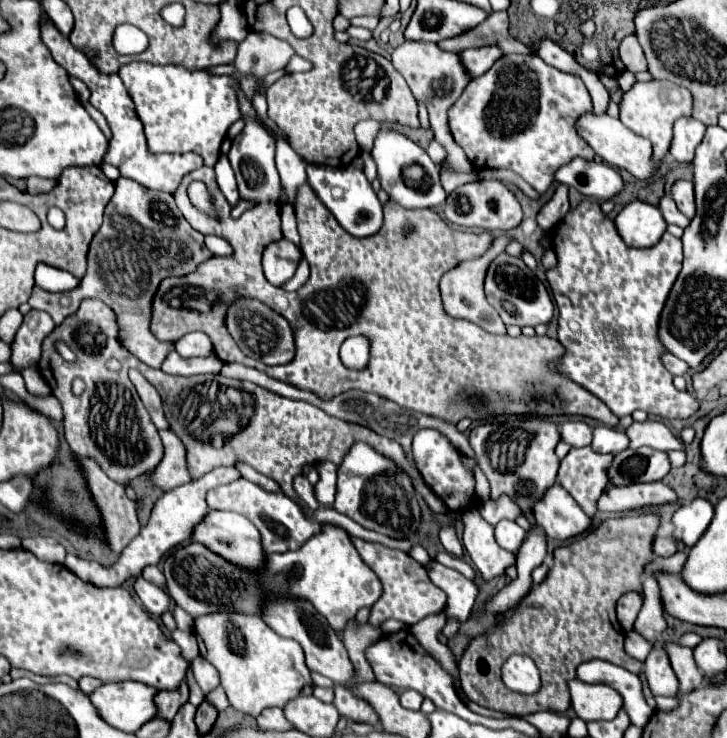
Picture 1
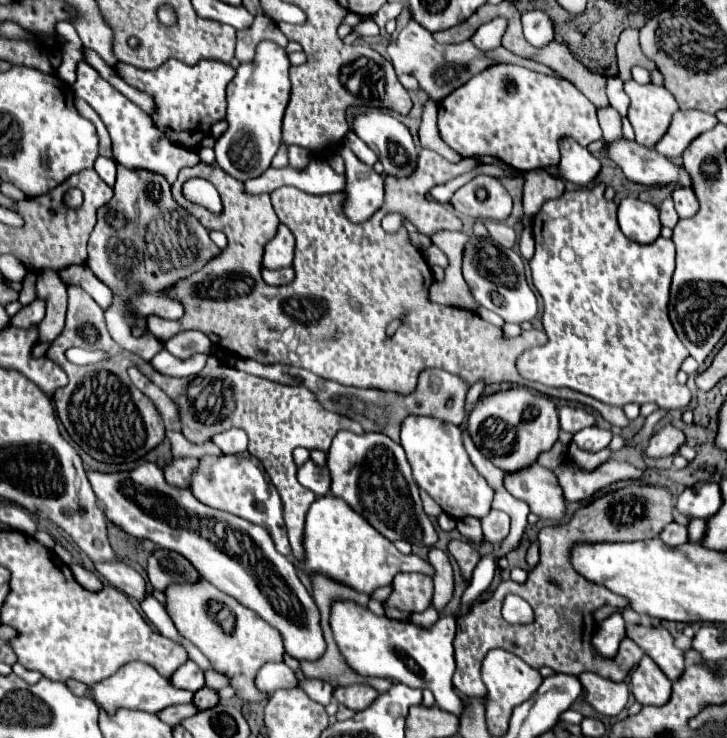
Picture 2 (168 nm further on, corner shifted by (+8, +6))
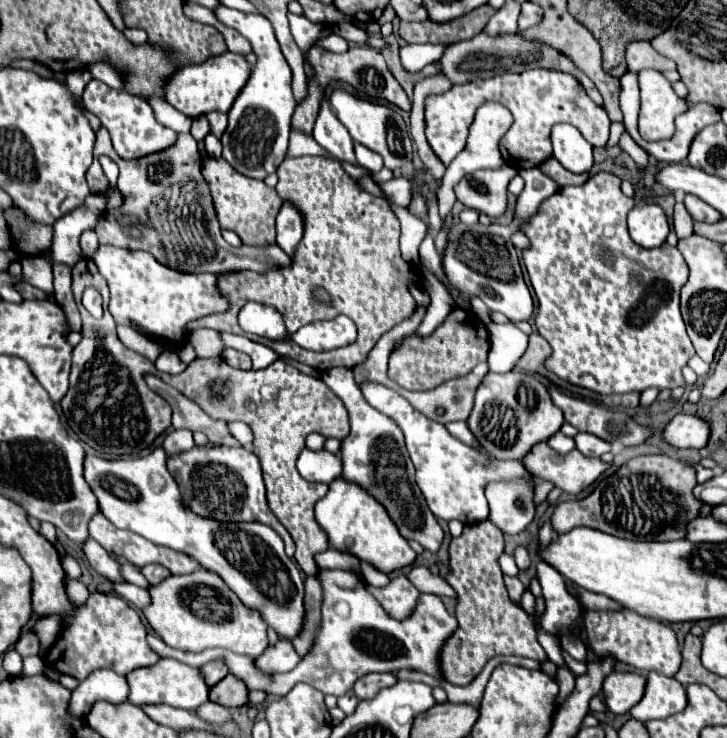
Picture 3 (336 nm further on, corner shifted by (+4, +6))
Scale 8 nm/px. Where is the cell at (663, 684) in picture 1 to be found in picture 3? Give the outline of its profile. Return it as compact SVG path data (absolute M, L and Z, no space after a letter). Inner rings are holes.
M649 673L645 695L629 713L639 721L665 719L669 715L683 711L685 705L687 705L685 687L677 679L661 673Z

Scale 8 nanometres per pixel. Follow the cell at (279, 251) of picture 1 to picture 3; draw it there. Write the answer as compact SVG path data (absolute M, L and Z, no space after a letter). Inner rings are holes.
M285 203L277 215L277 245L293 257L297 243L303 237L303 219L299 217L299 211Z

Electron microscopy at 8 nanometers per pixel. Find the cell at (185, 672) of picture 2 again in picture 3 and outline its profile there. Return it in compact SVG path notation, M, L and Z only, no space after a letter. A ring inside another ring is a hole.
M211 661L211 663L207 663L207 665L201 667L201 673L203 673L203 679L207 681L207 685L213 687L213 685L217 685L229 671L227 671L227 667L225 667L221 661Z

